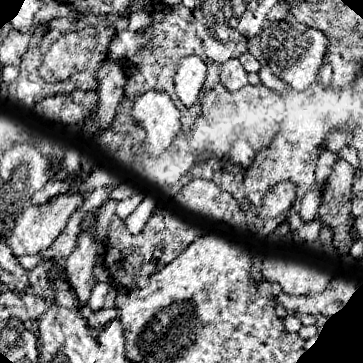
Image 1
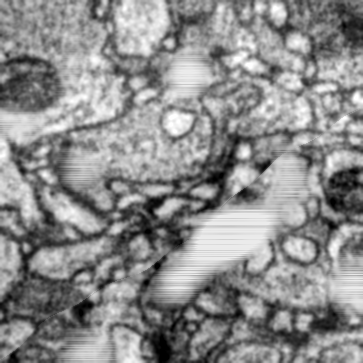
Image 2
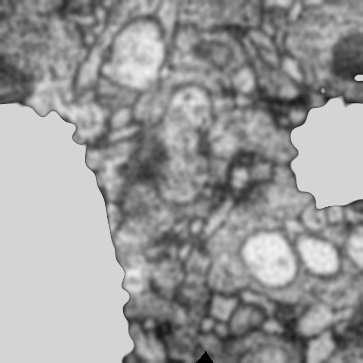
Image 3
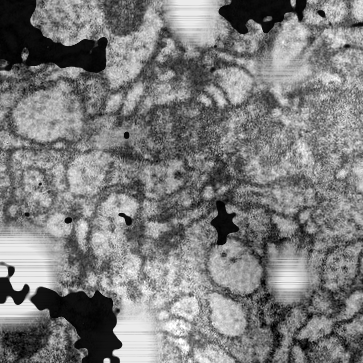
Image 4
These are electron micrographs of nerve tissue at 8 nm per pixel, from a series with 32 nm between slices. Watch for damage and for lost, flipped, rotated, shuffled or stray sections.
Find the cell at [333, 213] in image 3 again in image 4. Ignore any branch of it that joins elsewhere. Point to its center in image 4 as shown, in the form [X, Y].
[178, 326]

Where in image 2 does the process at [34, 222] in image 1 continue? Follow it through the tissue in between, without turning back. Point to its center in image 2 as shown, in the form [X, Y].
[56, 263]

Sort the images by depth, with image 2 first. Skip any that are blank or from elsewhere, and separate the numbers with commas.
2, 1, 3, 4

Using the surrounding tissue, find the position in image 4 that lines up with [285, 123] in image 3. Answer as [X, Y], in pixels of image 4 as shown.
[98, 269]

